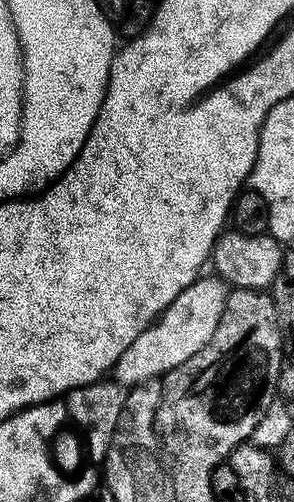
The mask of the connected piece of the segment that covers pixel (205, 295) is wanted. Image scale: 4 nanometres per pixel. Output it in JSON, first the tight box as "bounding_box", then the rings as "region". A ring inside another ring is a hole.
{"bounding_box":[112,274,229,388],"region":[[[209,274],[197,277],[178,297],[162,312],[155,324],[134,338],[115,364],[112,376],[126,388],[163,377],[173,369],[188,361],[202,349],[214,336],[218,322],[221,320],[229,285],[220,277]]]}

